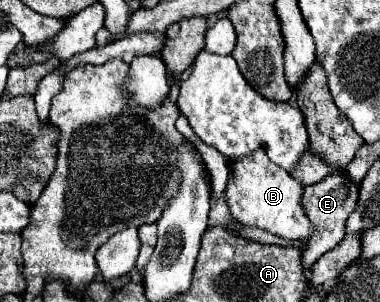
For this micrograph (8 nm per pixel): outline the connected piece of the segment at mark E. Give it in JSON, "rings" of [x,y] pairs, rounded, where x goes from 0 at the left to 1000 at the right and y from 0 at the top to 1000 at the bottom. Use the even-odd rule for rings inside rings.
{"rings":[[[871,576],[866,589],[803,616],[797,636],[797,689],[813,715],[813,728],[829,742],[829,768],[818,781],[818,795],[803,801],[803,828],[797,828],[797,881],[803,894],[818,887],[824,868],[834,868],[855,834],[876,828],[908,781],[908,742],[918,709],[939,689],[939,662],[945,662],[945,609],[929,589],[908,589],[903,576]]]}

